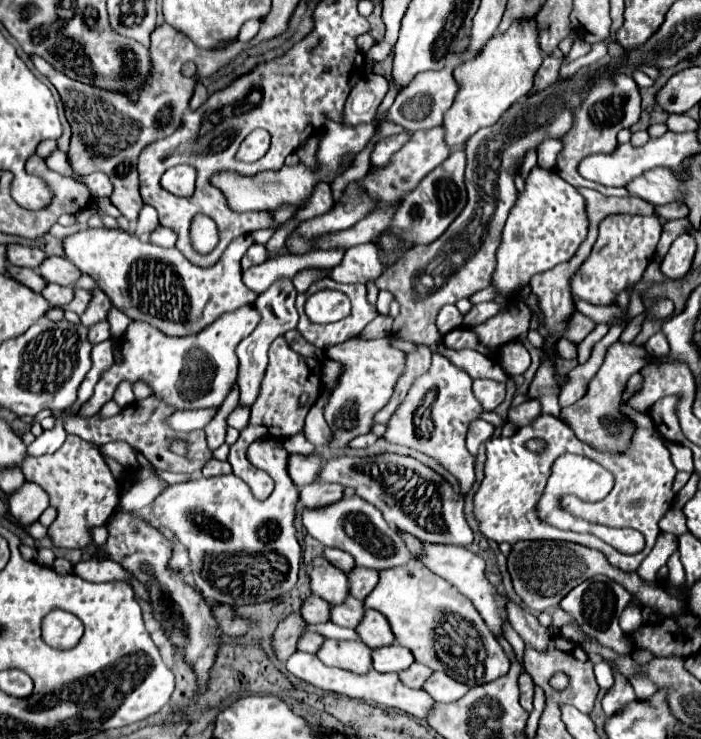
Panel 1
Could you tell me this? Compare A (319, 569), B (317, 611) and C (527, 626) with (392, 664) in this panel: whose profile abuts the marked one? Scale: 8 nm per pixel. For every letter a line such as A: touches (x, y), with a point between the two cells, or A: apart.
A: apart
B: apart
C: apart

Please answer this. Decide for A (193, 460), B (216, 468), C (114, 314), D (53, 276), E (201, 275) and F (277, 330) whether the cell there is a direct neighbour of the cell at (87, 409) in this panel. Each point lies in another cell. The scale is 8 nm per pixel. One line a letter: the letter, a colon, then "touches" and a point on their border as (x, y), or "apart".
A: touches (161, 401)
B: apart
C: touches (125, 330)
D: apart
E: touches (195, 332)
F: touches (242, 339)

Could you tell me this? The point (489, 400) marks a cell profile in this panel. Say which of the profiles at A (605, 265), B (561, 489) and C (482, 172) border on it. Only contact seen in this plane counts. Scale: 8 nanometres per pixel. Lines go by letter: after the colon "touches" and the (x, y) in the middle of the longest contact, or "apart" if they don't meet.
A: apart
B: apart
C: touches (491, 379)

